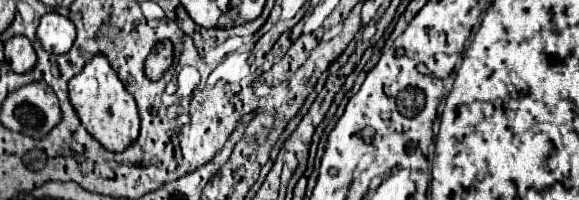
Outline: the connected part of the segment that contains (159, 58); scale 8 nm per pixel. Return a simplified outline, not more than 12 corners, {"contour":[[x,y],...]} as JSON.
{"contour":[[162,40],[146,58],[144,72],[160,80],[172,66],[172,42]]}

